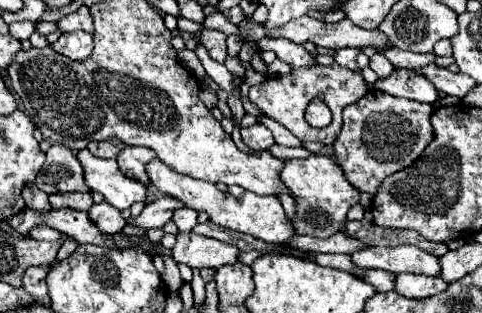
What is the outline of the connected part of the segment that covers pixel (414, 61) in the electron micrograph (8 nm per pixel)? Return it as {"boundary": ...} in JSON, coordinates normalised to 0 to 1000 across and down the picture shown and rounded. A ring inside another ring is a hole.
{"boundary":[[[824,150],[801,157],[790,166],[822,217],[869,220],[894,201],[902,201],[902,173],[867,173],[832,160]]]}

